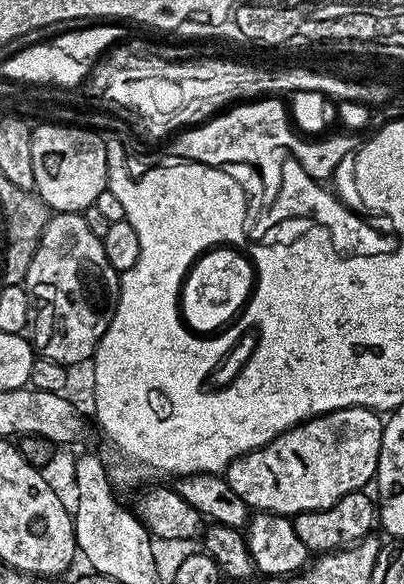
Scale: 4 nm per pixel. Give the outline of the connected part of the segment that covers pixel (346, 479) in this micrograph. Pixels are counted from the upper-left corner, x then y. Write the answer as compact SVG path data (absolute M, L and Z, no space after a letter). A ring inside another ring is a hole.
M351 408L336 410L332 414L324 414L317 418L309 419L289 430L285 434L267 442L266 445L252 450L241 458L234 459L224 471L224 477L232 490L240 496L240 500L251 511L265 512L293 516L302 508L321 508L327 505L328 499L337 500L350 491L365 487L366 481L373 479L378 472L378 457L382 447L383 419L375 411L365 408ZM295 470L294 478L298 481L298 502L286 494L290 490L290 473Z

